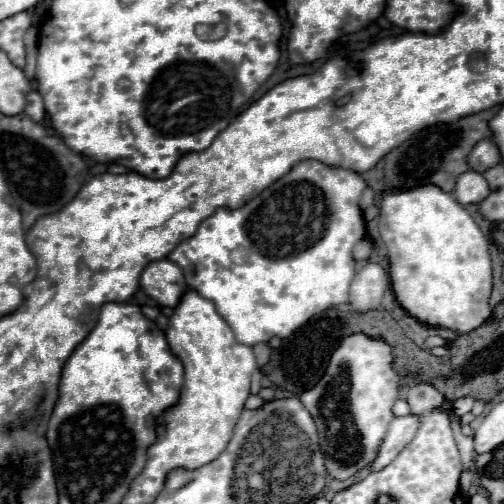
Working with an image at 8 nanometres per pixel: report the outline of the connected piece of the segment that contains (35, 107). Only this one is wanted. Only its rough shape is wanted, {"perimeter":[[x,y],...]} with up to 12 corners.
{"perimeter":[[28,92],[24,112],[42,122],[44,102],[38,92]]}

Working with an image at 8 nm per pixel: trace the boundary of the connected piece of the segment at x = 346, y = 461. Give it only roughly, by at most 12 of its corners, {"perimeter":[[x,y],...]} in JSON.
{"perimeter":[[340,340],[300,402],[326,470],[378,456],[402,390],[392,346]]}

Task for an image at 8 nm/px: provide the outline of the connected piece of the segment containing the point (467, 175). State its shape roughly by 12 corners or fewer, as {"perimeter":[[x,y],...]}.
{"perimeter":[[480,172],[458,176],[454,192],[460,204],[478,204],[488,194]]}

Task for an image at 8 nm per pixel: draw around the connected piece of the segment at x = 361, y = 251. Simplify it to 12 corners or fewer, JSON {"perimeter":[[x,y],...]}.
{"perimeter":[[368,238],[354,246],[354,260],[364,262],[372,254]]}

